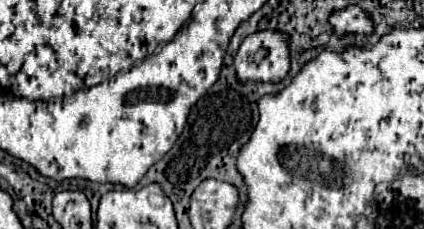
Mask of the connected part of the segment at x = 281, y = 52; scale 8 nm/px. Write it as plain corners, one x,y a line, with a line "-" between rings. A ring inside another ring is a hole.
257,31
247,35
235,55
235,69
241,81
279,83
291,69
289,35
283,31
-
267,49
267,57
257,61
257,51

